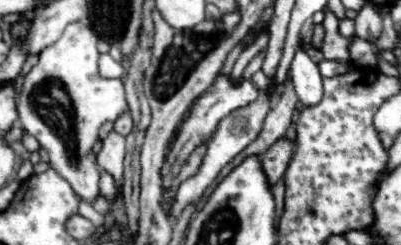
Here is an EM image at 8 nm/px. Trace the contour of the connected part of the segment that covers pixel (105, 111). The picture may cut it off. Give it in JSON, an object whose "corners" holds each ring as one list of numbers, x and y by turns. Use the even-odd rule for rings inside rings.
{"corners":[[71,22,61,38,43,48,39,62,23,76,19,94,19,122,23,130,39,140,49,152,51,168,63,176,75,194,93,204,99,198,99,166,93,144,99,128,107,120,117,120,127,112,125,88,121,78,103,78,97,68,97,34,83,22]]}

